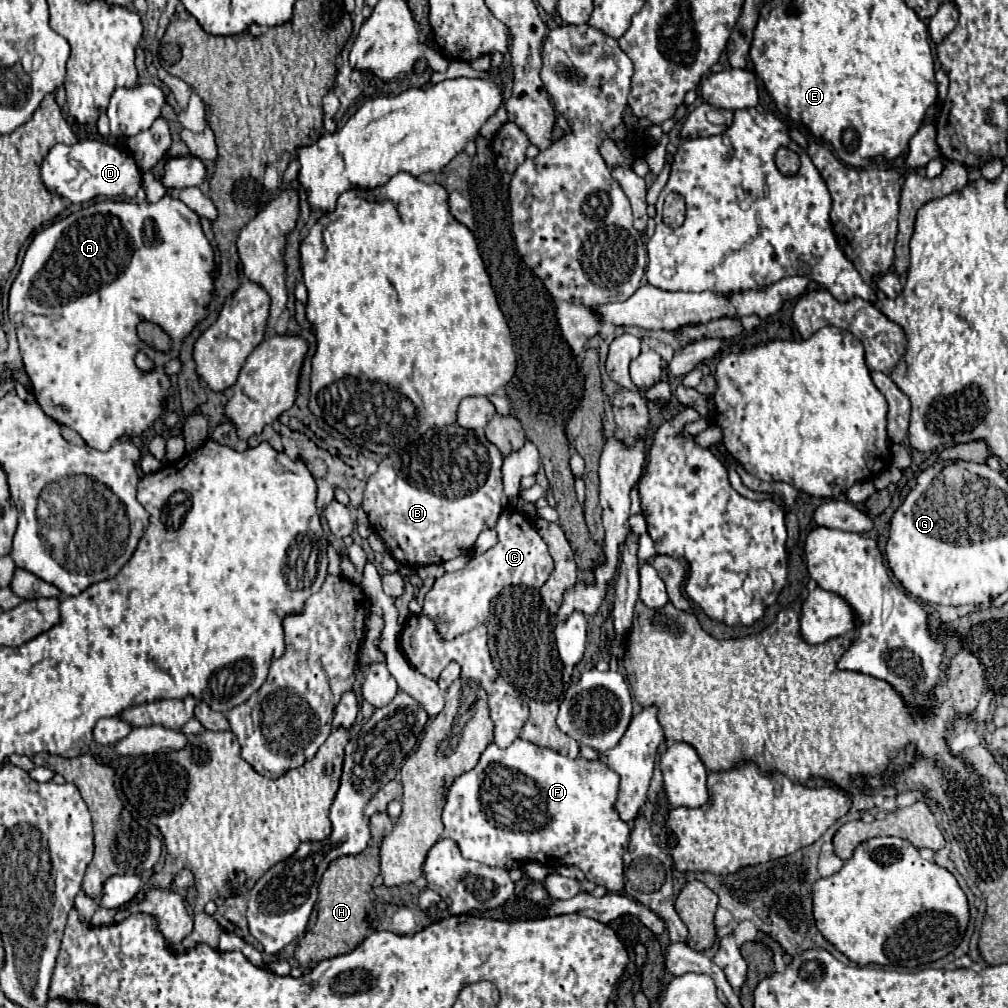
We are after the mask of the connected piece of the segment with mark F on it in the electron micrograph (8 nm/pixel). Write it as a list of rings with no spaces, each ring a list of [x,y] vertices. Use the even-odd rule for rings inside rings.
[[[522,738],[514,740],[508,748],[500,748],[492,742],[482,752],[478,764],[470,772],[458,776],[448,790],[448,800],[442,812],[446,836],[452,838],[458,848],[462,848],[464,858],[482,862],[486,866],[512,870],[530,860],[536,860],[544,866],[572,864],[578,866],[588,880],[604,886],[608,892],[622,892],[622,856],[628,850],[630,828],[614,810],[618,780],[618,774],[602,760],[586,760],[582,756],[572,760]]]

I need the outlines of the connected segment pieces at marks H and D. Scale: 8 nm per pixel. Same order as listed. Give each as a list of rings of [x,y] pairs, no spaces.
[[[388,812],[374,814],[370,818],[370,830],[372,830],[372,840],[362,854],[342,856],[334,860],[322,876],[322,882],[318,886],[318,922],[312,928],[312,934],[316,938],[314,944],[316,952],[294,952],[294,958],[302,968],[312,968],[320,960],[348,954],[372,932],[372,920],[376,918],[374,918],[372,898],[368,892],[372,890],[372,882],[380,872],[380,858],[378,858],[380,840],[392,830],[392,820]]]
[[[86,138],[72,146],[56,144],[42,162],[42,182],[52,194],[60,194],[72,204],[82,204],[96,196],[134,198],[142,188],[142,174],[130,152],[114,148],[102,140]]]

